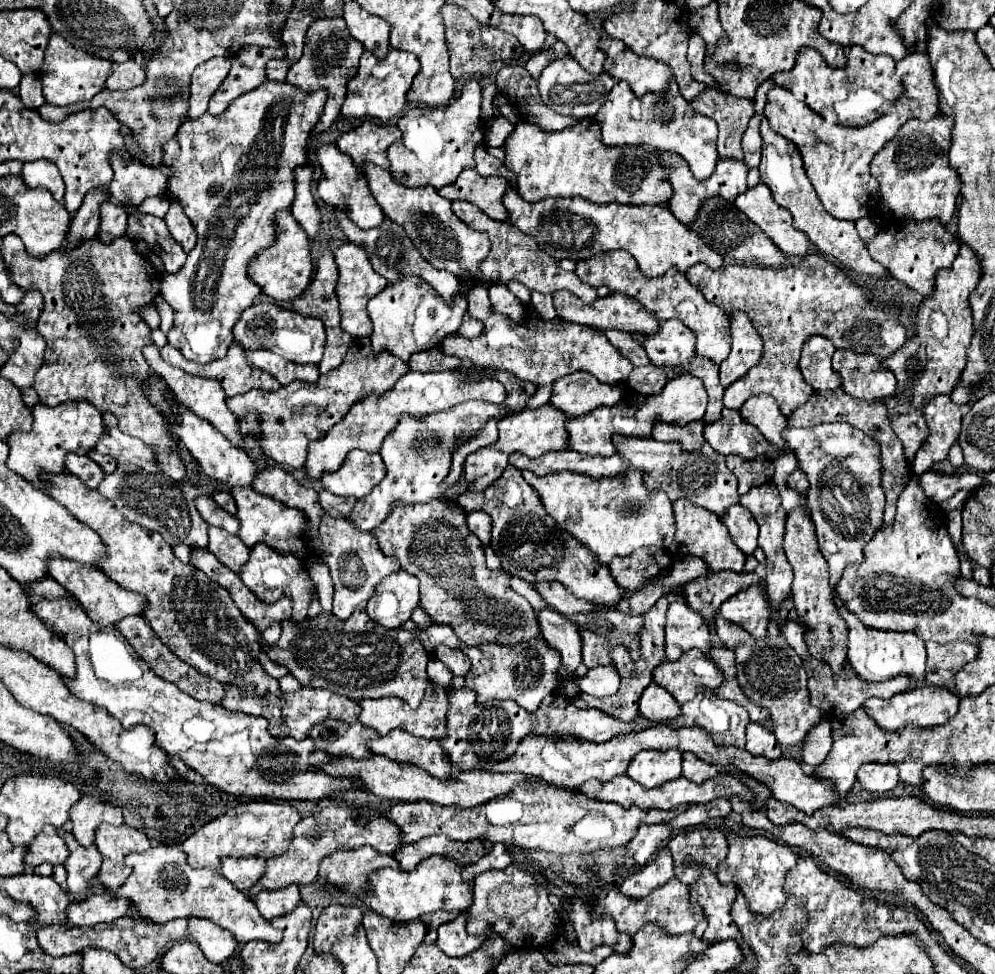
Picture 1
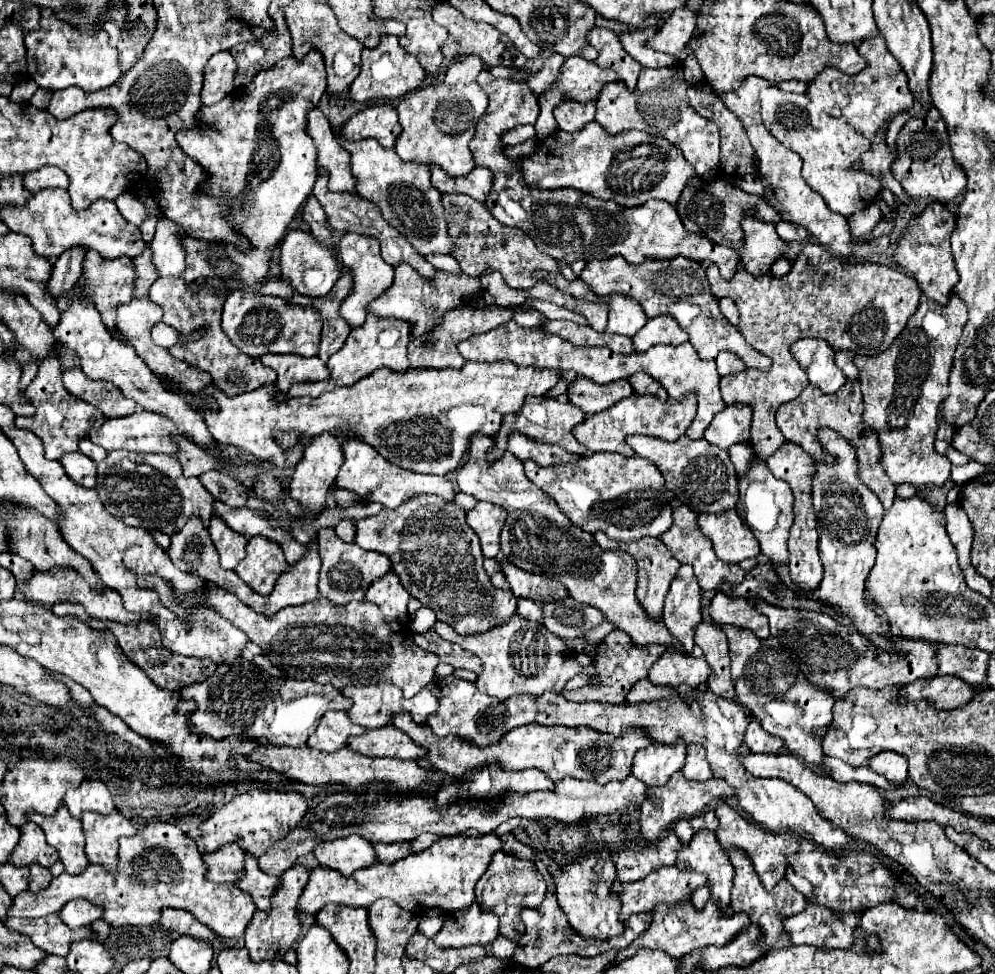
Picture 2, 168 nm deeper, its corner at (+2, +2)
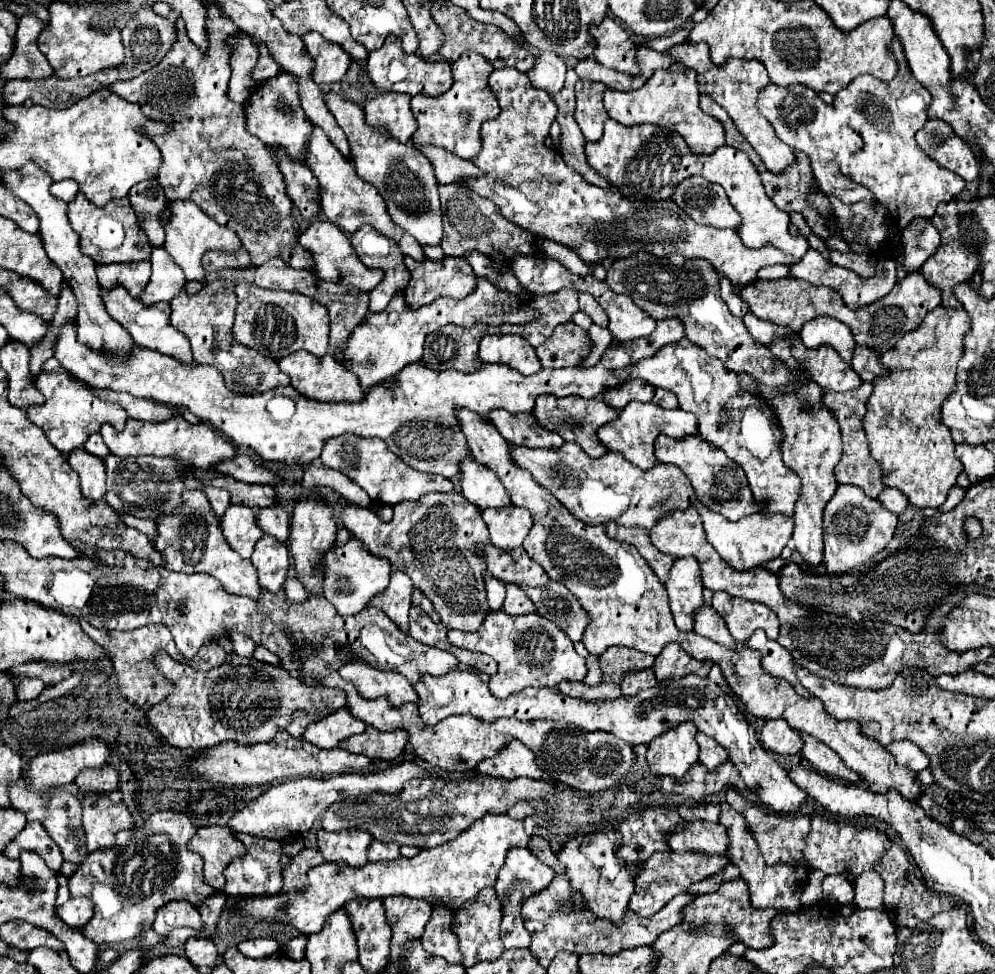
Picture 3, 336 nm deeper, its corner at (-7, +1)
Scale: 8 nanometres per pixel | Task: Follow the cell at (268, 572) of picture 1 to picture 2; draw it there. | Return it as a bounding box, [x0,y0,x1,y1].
[234,537,288,593]

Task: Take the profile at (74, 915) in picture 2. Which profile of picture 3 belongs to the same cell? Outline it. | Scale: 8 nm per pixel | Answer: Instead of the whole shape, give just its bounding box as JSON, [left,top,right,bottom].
[57,898,93,928]

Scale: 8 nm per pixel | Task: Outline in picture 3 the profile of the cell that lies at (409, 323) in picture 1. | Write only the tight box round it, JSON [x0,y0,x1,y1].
[405,256,477,308]

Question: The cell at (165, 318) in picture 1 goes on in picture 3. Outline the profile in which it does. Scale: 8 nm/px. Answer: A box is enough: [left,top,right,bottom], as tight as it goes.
[171,280,289,394]

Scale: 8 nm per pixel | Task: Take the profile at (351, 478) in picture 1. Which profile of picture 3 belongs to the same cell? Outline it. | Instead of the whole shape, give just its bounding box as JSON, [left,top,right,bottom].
[321,434,453,506]

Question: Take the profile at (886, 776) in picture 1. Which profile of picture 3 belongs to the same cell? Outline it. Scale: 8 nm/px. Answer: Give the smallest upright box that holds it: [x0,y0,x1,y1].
[886,740,929,772]

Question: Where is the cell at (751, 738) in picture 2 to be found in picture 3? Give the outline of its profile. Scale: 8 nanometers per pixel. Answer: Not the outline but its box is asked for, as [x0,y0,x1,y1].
[761,720,803,754]

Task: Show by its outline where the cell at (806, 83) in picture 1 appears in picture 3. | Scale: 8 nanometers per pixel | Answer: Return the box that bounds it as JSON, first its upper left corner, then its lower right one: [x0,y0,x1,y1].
[833,36,965,228]

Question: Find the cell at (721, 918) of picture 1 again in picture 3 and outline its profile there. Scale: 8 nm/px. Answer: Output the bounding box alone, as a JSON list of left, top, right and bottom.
[667,820,727,854]

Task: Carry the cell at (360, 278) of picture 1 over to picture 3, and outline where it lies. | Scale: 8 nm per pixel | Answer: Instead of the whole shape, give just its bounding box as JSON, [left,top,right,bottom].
[351,226,409,312]

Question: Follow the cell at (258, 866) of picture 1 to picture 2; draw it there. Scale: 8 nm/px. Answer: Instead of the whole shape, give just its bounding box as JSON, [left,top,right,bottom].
[204,845,246,883]

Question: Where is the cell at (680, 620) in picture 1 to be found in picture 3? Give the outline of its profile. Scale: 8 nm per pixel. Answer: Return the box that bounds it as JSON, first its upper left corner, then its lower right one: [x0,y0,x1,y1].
[665,556,703,632]

